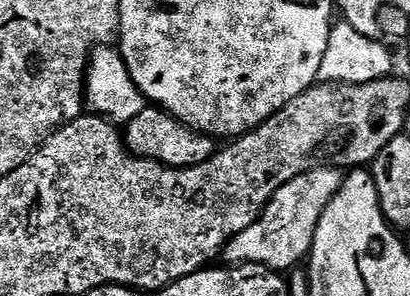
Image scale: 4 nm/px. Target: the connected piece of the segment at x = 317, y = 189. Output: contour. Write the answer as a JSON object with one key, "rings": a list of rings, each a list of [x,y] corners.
{"rings":[[[337,167],[313,169],[279,187],[279,191],[275,191],[265,204],[265,210],[257,218],[257,222],[229,240],[223,250],[224,260],[229,260],[226,262],[233,267],[266,265],[274,271],[286,271],[300,261],[302,264],[309,256],[309,248],[313,246],[315,227],[319,225],[327,203],[331,203],[331,199],[339,191],[342,176],[342,170]]]}

